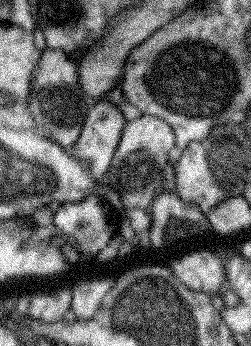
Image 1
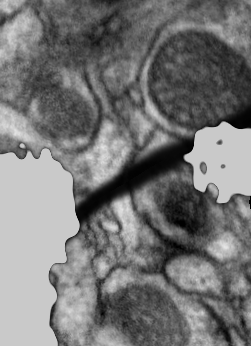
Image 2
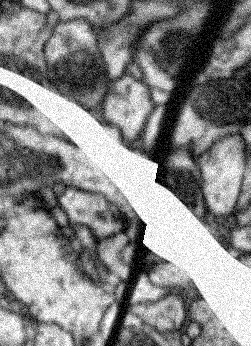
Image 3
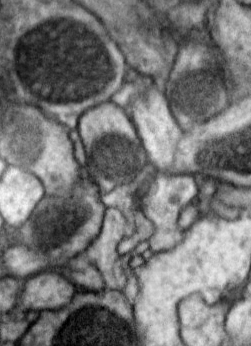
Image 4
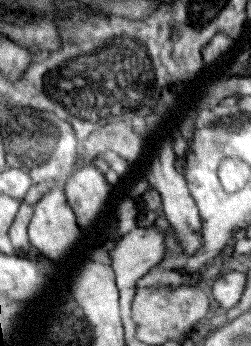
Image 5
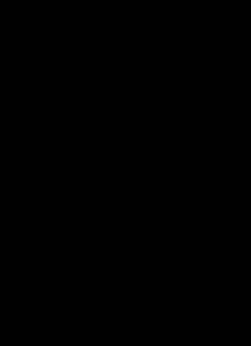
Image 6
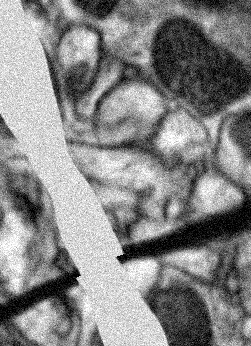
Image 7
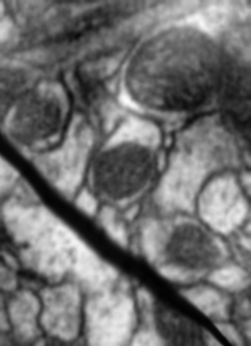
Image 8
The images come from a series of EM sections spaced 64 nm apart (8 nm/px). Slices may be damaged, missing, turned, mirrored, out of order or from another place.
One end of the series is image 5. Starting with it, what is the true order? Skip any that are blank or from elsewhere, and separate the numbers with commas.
5, 7, 3, 1, 4, 2, 8

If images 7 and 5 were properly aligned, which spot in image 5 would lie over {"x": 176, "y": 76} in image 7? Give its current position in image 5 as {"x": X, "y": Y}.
{"x": 130, "y": 92}

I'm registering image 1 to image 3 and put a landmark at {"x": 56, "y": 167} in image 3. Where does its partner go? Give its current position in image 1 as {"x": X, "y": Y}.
{"x": 51, "y": 179}

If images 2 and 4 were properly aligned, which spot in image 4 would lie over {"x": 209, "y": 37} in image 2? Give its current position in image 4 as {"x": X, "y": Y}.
{"x": 52, "y": 20}

